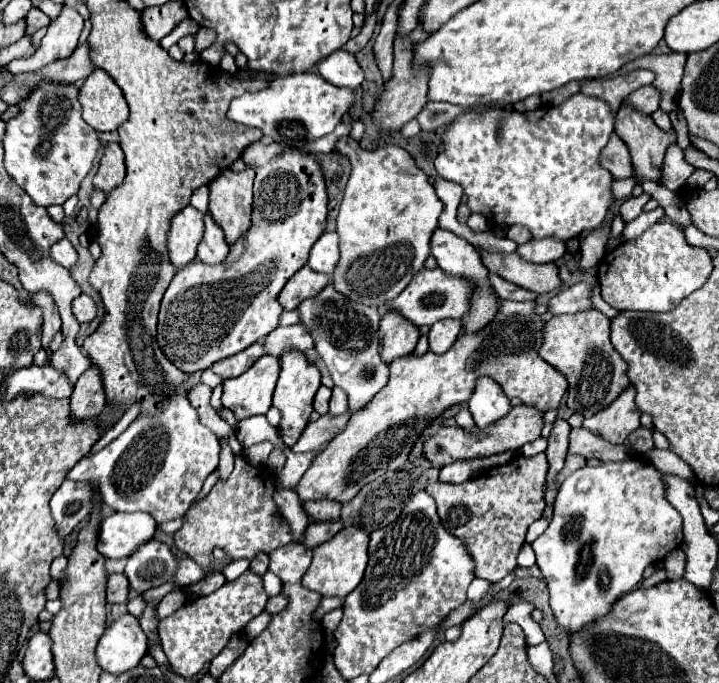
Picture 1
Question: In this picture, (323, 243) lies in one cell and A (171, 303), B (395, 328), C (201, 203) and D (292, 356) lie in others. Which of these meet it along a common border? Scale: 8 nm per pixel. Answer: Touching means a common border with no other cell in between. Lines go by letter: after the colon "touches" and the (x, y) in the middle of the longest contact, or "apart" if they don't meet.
A: touches (313, 244)
B: apart
C: apart
D: apart

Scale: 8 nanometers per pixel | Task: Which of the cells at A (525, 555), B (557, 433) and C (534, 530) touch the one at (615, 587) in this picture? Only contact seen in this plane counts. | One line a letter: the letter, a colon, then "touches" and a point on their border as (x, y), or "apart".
A: touches (533, 552)
B: touches (556, 494)
C: touches (541, 533)

